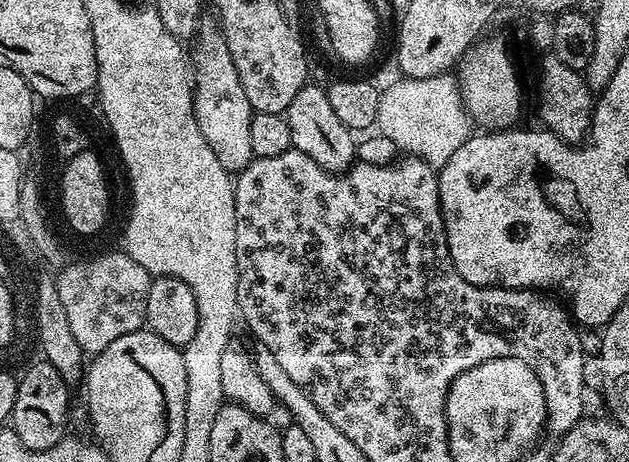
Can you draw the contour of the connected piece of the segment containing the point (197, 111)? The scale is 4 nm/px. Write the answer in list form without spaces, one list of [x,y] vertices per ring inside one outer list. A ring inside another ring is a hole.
[[[215,26],[199,28],[195,36],[196,52],[191,52],[190,63],[194,68],[194,86],[192,88],[192,114],[196,116],[198,129],[202,129],[202,137],[214,149],[214,157],[229,173],[239,173],[247,163],[252,162],[254,156],[250,149],[250,121],[254,114],[250,101],[246,101],[246,93],[238,81],[238,69],[234,69],[234,61],[230,57],[230,49],[226,49],[226,41]]]

